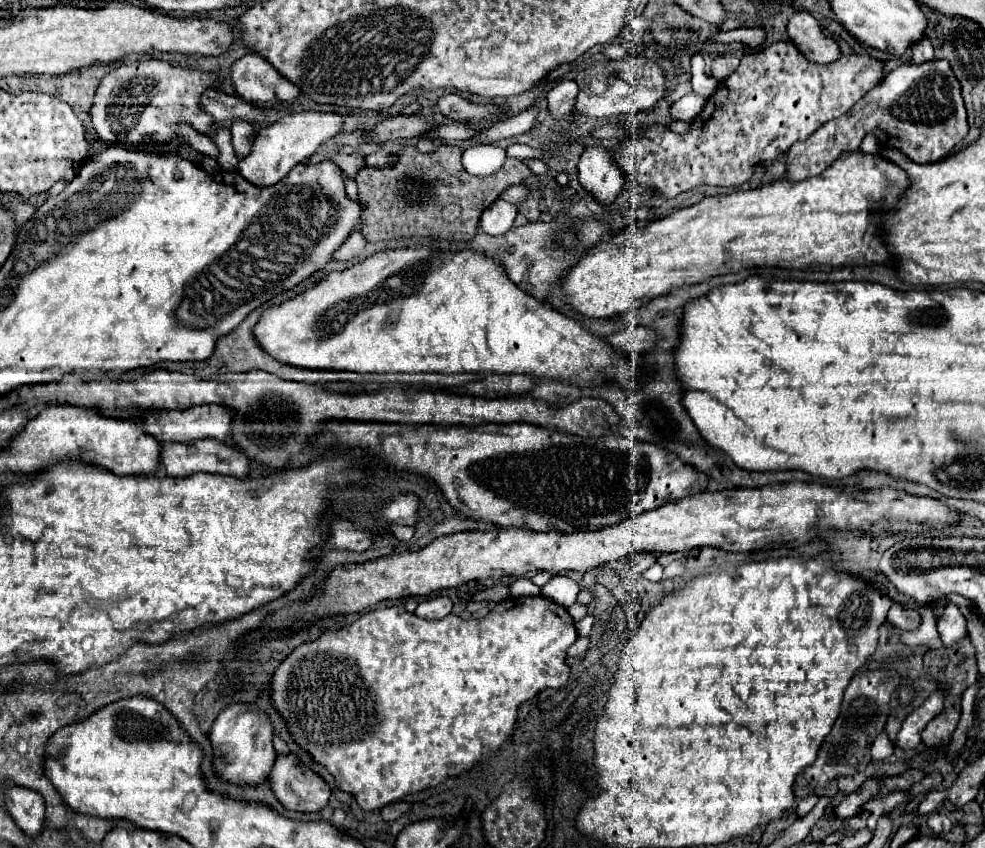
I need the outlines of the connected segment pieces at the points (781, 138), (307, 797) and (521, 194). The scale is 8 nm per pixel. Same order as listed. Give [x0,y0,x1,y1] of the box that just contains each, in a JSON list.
[[612,41,882,199],[270,755,330,813],[502,185,530,203]]

